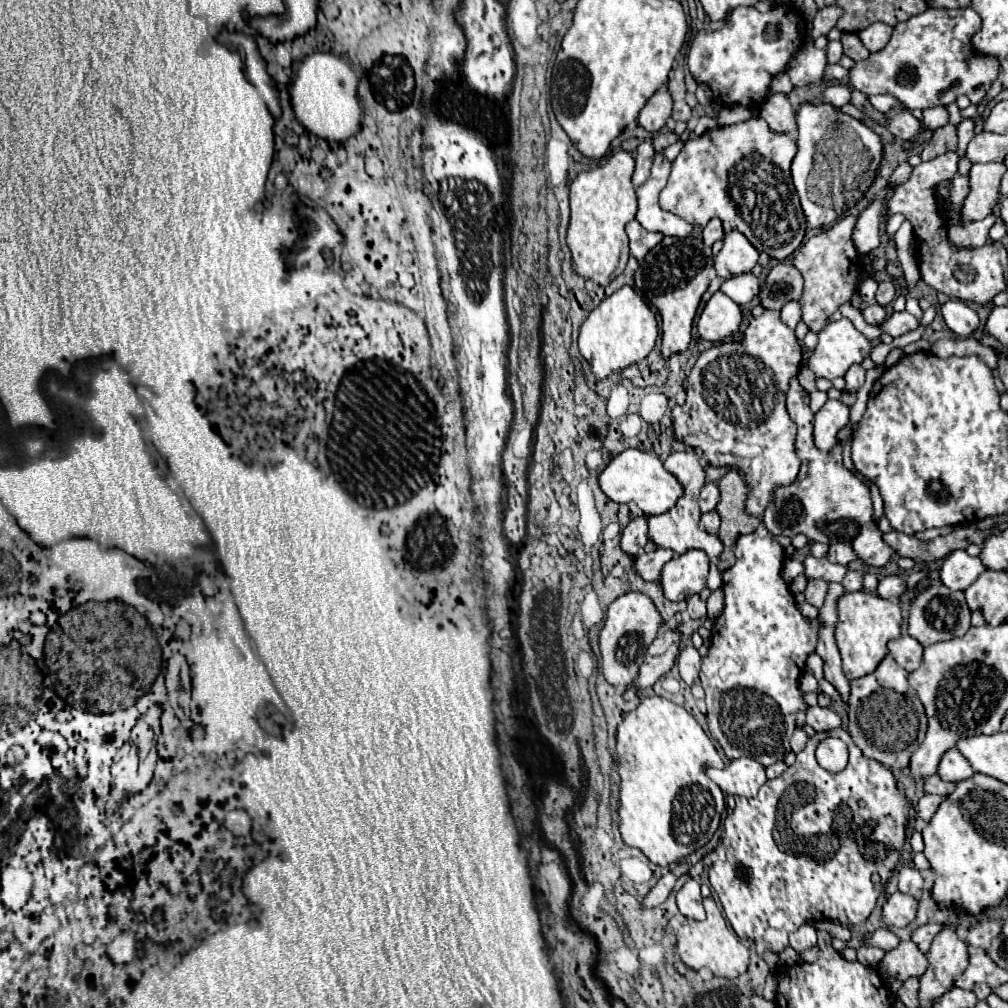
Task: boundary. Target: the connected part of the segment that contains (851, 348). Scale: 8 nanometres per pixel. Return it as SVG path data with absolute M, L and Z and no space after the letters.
M836 320L818 332L818 344L808 354L806 366L818 376L832 380L844 376L850 364L870 356L870 340L850 320Z

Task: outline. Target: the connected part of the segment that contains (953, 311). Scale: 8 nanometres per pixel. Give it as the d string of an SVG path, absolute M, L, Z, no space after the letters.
M948 300L940 308L946 326L958 336L970 336L978 326L978 314L962 300Z

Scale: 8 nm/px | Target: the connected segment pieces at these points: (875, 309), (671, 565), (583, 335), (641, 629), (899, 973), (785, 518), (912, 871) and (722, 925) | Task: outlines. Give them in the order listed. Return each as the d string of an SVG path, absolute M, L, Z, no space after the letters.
M874 304L874 306L866 306L866 308L862 310L862 316L864 316L864 320L866 320L868 324L880 326L880 324L884 322L884 318L886 318L886 312L884 312L882 306Z
M688 550L664 564L660 574L662 592L668 600L688 600L706 586L708 556L702 550Z
M624 286L612 296L602 300L584 320L578 336L580 354L590 362L590 368L598 380L604 380L616 370L638 364L654 348L658 338L658 322L654 312L644 304L644 300L630 288Z
M628 592L608 606L608 614L598 638L600 668L608 684L626 686L632 682L632 678L636 678L636 670L640 668L640 662L644 662L644 654L662 624L664 620L660 618L652 600L640 592Z
M908 940L900 942L894 950L888 950L880 962L880 968L884 970L886 980L904 982L910 976L920 978L928 968L928 958L920 954L918 946L912 940Z
M884 368L868 370L866 384L860 388L858 400L850 408L850 424L842 428L842 432L838 434L838 444L830 452L822 452L814 446L814 438L812 438L814 414L808 406L808 394L796 378L790 380L790 386L786 390L786 410L798 428L794 444L802 464L800 464L798 478L790 486L782 486L780 490L776 490L774 502L764 512L762 522L772 536L784 534L792 538L794 534L804 534L812 542L826 542L826 544L848 542L852 544L856 556L868 566L886 566L896 556L896 552L882 540L882 532L874 522L874 510L872 510L868 486L860 478L856 478L842 462L842 446L850 436L852 424L860 422L866 410L868 392L882 372Z
M904 866L898 874L898 890L904 892L904 894L910 894L914 896L916 900L922 898L922 876L916 868L910 868L910 866Z
M704 898L704 908L706 908L706 920L702 922L686 918L682 914L672 916L670 926L676 934L676 954L692 970L708 968L714 976L722 978L736 978L744 974L748 968L748 948L738 940L736 932L728 926L728 922L724 920L722 912L718 910L712 898Z

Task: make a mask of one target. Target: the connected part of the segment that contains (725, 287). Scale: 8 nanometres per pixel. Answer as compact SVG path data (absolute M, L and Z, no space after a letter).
M740 274L740 276L732 276L728 280L722 282L720 292L724 292L726 296L730 296L736 304L748 304L760 290L760 282L754 274Z

